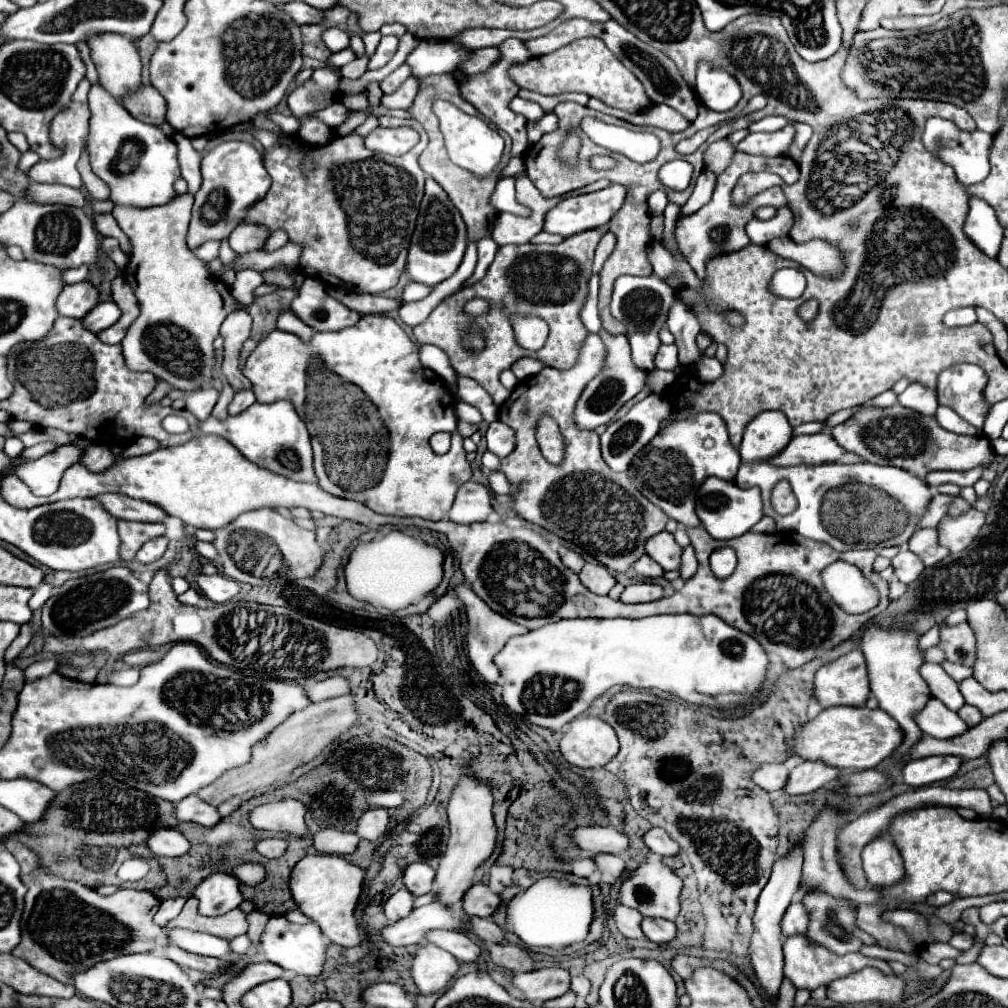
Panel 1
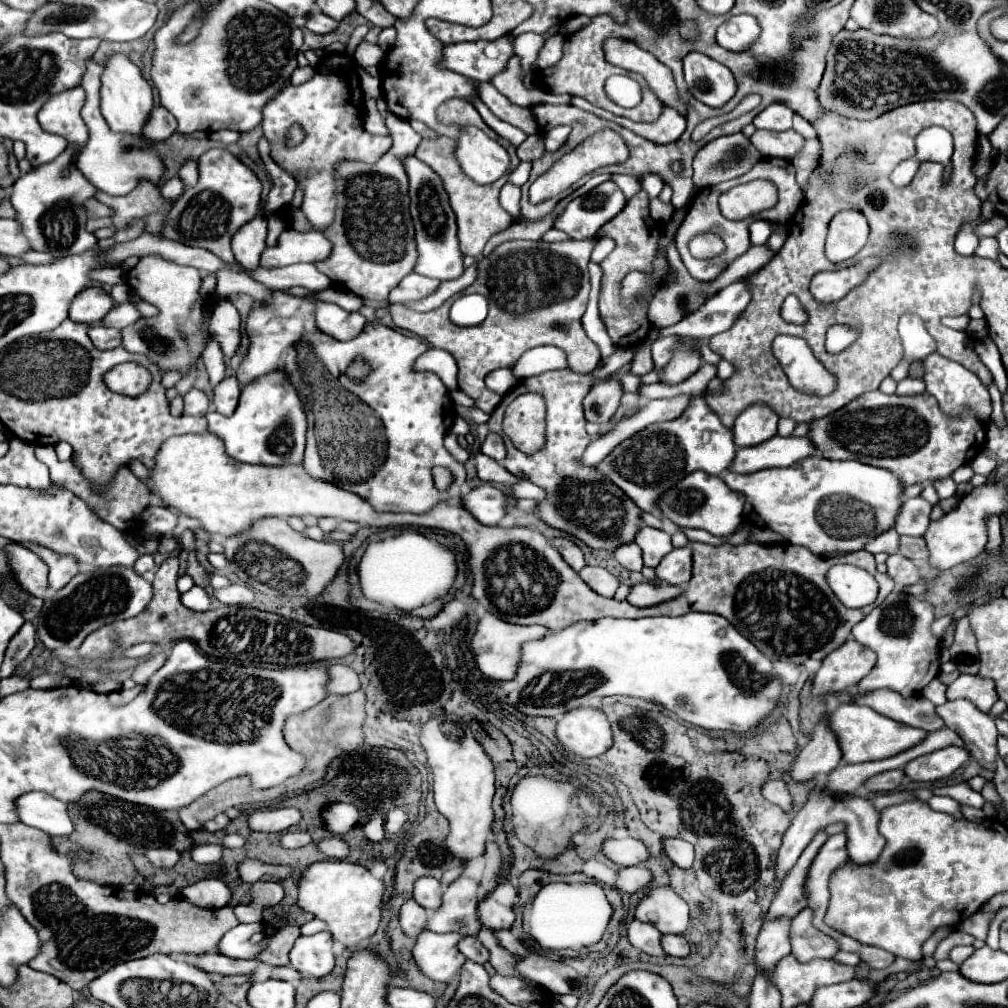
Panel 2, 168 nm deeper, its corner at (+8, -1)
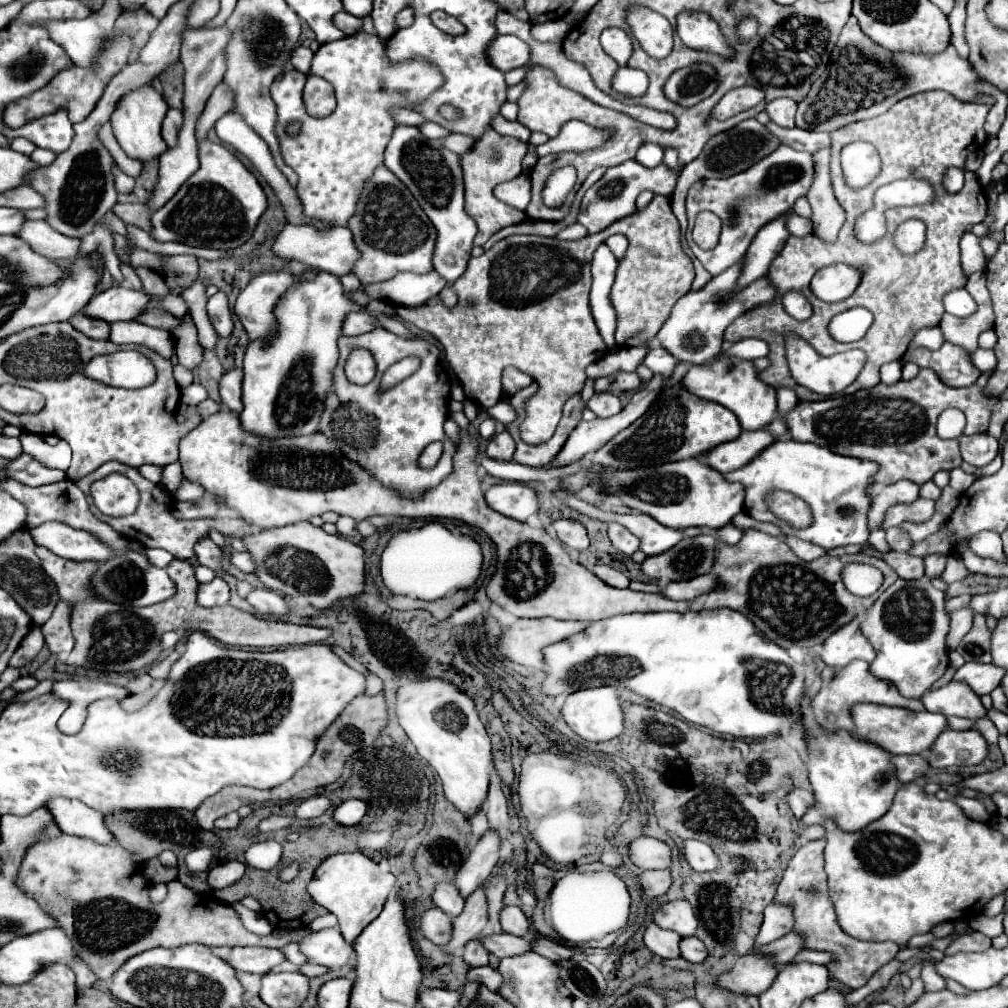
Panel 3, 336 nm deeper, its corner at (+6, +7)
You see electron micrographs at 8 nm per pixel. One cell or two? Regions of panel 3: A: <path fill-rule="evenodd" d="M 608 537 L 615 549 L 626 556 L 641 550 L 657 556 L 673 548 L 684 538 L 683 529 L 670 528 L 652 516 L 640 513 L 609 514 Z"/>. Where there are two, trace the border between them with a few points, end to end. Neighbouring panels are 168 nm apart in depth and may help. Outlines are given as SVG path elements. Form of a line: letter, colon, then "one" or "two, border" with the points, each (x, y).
A: two, border (608, 523), (615, 521), (624, 525), (637, 538), (640, 549)

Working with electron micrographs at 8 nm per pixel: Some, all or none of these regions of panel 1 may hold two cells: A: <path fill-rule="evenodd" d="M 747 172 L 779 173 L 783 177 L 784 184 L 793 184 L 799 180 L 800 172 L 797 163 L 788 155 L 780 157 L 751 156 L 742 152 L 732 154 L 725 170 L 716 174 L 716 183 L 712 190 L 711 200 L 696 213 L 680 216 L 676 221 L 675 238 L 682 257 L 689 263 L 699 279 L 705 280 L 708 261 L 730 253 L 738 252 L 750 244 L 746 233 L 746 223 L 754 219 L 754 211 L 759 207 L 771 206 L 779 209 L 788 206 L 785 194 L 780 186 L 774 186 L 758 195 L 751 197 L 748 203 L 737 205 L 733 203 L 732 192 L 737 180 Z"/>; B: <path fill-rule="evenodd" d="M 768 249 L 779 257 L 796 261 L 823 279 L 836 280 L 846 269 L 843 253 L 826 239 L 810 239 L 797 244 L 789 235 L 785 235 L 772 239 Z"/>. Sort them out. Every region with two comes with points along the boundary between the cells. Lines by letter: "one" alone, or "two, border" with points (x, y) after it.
A: one
B: one

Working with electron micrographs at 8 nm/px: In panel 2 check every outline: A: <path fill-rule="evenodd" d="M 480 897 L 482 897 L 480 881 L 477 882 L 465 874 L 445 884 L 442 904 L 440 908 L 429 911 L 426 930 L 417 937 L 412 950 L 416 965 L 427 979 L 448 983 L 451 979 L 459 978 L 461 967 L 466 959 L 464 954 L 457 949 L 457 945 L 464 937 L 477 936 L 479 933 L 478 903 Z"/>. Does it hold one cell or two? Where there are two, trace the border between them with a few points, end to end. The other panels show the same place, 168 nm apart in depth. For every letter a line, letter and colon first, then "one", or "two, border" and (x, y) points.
A: two, border (426, 930), (438, 932), (459, 931), (466, 935)

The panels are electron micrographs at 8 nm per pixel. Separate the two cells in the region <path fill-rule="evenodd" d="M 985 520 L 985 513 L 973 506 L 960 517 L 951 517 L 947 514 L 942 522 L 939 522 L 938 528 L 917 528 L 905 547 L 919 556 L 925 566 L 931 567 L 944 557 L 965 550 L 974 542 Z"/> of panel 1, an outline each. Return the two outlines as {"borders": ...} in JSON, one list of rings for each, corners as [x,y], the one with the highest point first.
{"borders":[[[[973,506],[960,517],[951,517],[947,514],[938,526],[940,545],[944,545],[950,554],[959,554],[974,542],[985,520],[985,513]]],[[[935,527],[917,528],[905,547],[919,556],[927,567],[936,565],[938,561],[942,561],[944,557],[950,555],[948,549],[944,545],[940,545],[939,530]]]]}

